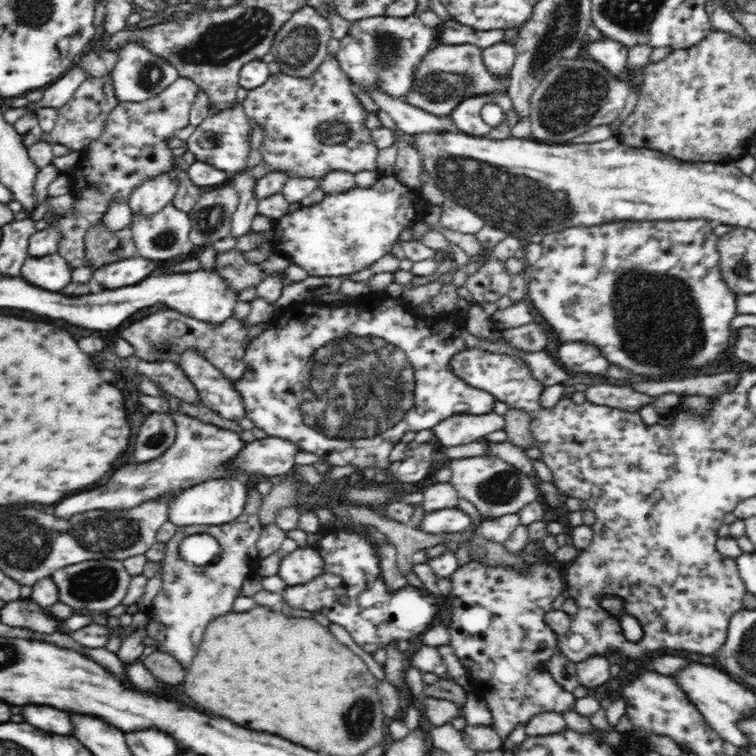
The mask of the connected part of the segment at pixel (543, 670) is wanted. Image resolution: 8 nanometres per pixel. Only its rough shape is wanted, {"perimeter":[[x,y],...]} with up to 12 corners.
{"perimeter":[[543,562],[452,572],[450,646],[503,742],[575,710],[547,661],[563,592]]}

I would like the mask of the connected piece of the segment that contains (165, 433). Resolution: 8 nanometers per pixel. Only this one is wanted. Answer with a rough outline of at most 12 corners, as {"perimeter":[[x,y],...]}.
{"perimeter":[[150,412],[134,446],[138,463],[158,458],[177,439],[174,415]]}

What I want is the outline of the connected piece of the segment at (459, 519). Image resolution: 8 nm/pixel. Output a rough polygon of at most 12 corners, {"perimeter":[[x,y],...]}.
{"perimeter":[[458,508],[425,514],[420,530],[430,534],[464,532],[468,514]]}

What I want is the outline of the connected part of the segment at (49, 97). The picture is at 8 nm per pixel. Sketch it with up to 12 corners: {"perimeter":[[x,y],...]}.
{"perimeter":[[75,65],[51,83],[29,111],[40,107],[60,108],[89,74]]}

